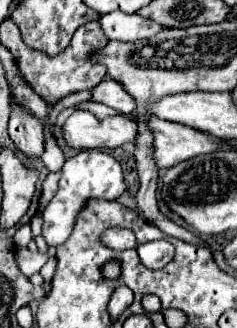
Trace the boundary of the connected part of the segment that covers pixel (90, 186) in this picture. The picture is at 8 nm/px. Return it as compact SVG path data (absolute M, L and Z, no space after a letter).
M82 150L74 158L66 160L62 168L62 176L60 176L60 188L42 212L42 236L46 244L56 248L70 238L76 218L80 210L84 210L90 198L116 200L120 194L124 194L124 190L126 190L126 184L122 178L122 168L116 162L116 158L112 158L110 154L98 152L98 150Z

